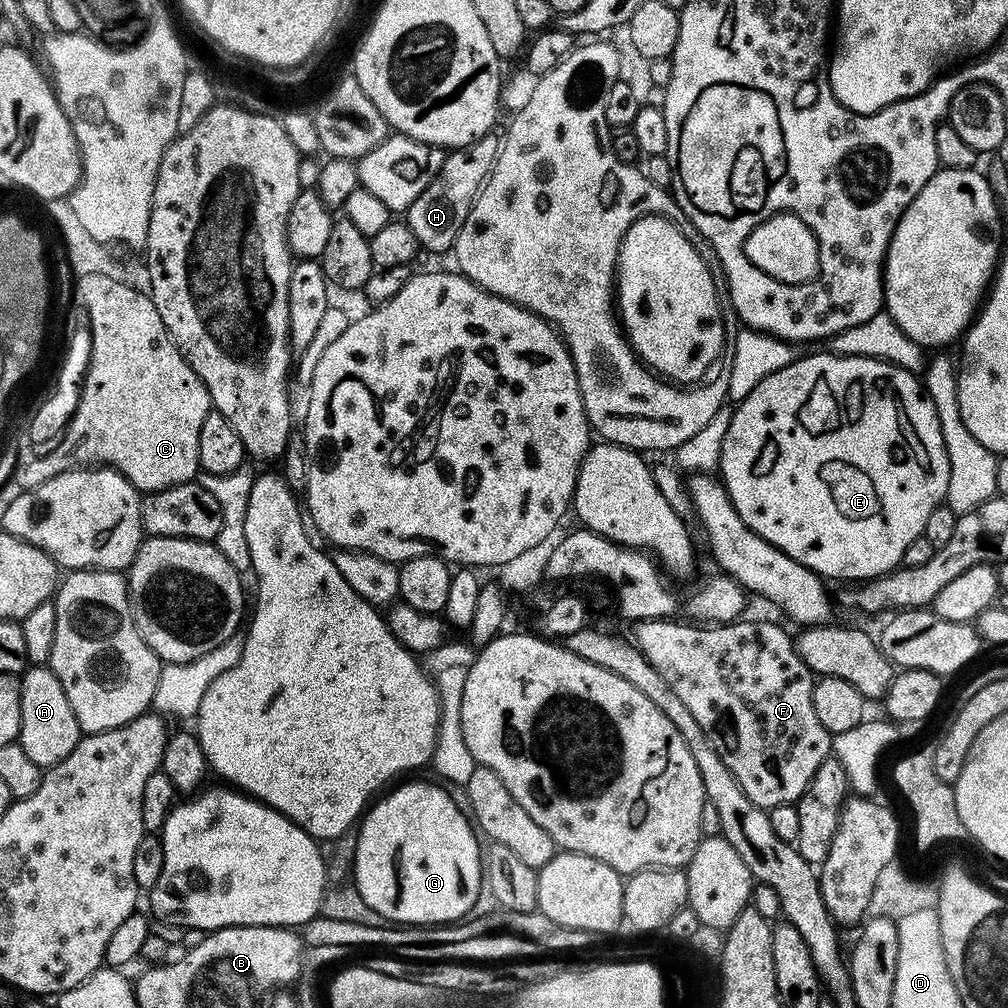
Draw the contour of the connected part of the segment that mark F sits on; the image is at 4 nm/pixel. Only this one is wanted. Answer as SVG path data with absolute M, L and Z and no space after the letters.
M676 618L642 620L635 625L634 643L636 649L646 658L646 662L650 662L650 666L654 666L654 670L658 670L658 674L662 674L662 678L666 678L666 682L670 682L670 686L674 686L674 694L678 694L678 698L682 698L682 703L690 709L690 714L694 714L694 719L698 721L698 726L702 726L702 730L706 730L706 738L710 738L714 750L718 750L718 758L722 758L722 762L726 762L726 770L730 770L730 774L734 774L734 778L738 778L738 786L742 786L746 798L750 798L750 802L754 802L759 808L770 810L774 806L795 804L800 799L810 778L814 778L814 770L818 770L818 766L822 766L824 759L833 751L832 736L826 730L826 726L822 726L822 722L818 722L818 714L814 714L814 698L812 697L814 674L808 669L806 662L802 662L794 643L793 633L788 633L786 629L779 628L778 625L771 624L768 620L748 619L741 618L731 624L715 626L697 626L692 622L679 624L679 619Z

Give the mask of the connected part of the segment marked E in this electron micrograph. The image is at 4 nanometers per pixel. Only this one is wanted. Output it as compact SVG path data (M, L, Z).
M835 351L816 352L813 356L793 358L785 368L762 378L746 398L735 405L732 421L722 442L719 475L724 481L728 497L734 502L734 510L766 542L794 558L802 566L821 578L867 582L875 580L900 564L906 546L924 534L926 518L930 518L938 505L945 503L950 486L950 462L946 446L942 442L942 430L938 426L938 414L926 395L917 373L908 372L897 364L875 360L873 356L846 356Z

